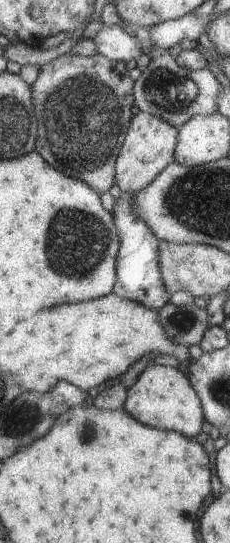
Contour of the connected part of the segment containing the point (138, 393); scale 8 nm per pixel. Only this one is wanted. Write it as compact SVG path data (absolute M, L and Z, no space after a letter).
M149 363L137 376L135 383L126 389L126 398L123 409L133 419L146 426L173 430L186 438L201 438L201 403L197 392L191 389L191 384L186 375L177 368Z

